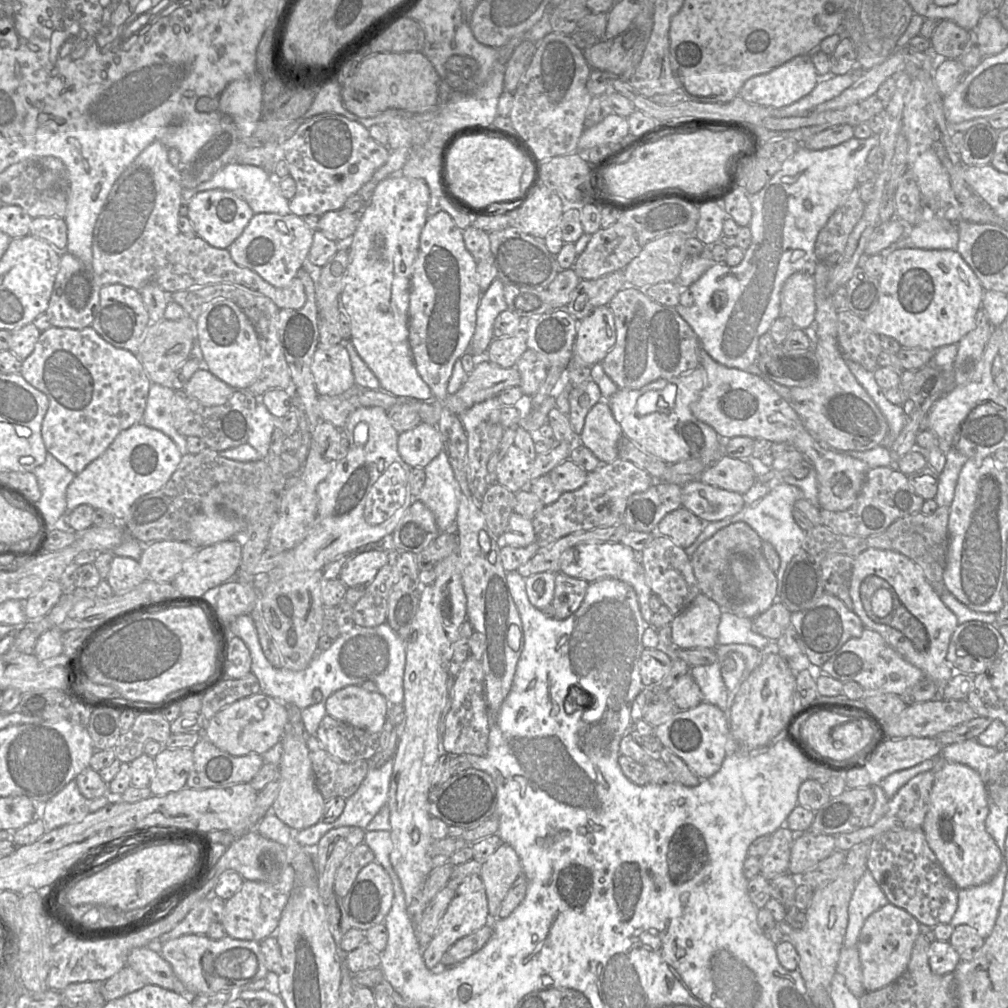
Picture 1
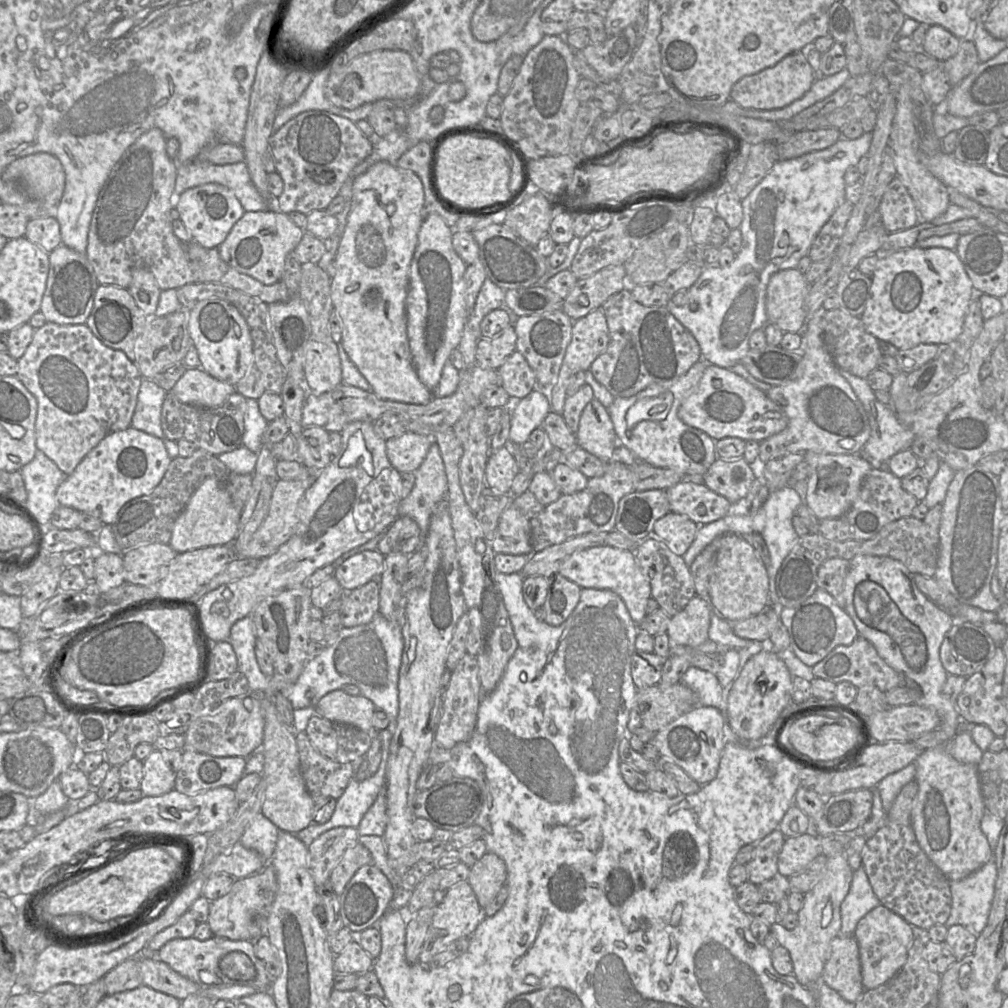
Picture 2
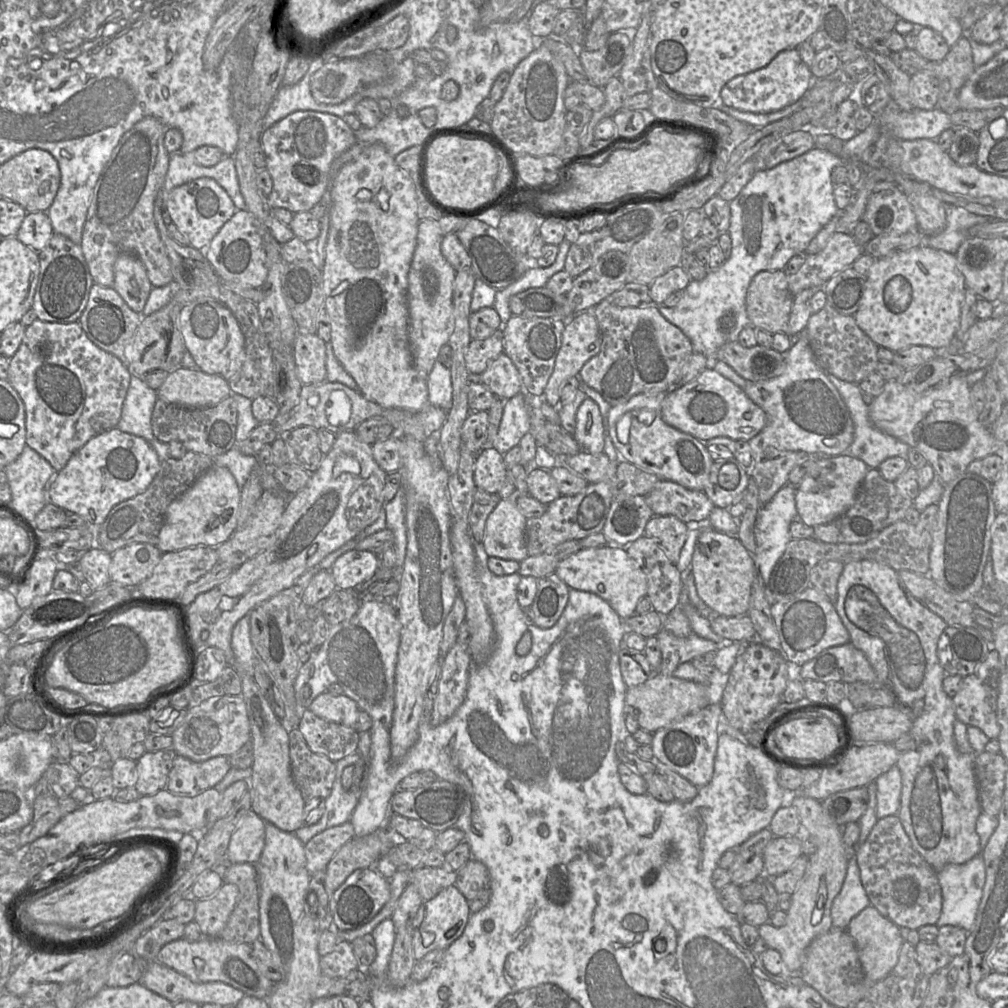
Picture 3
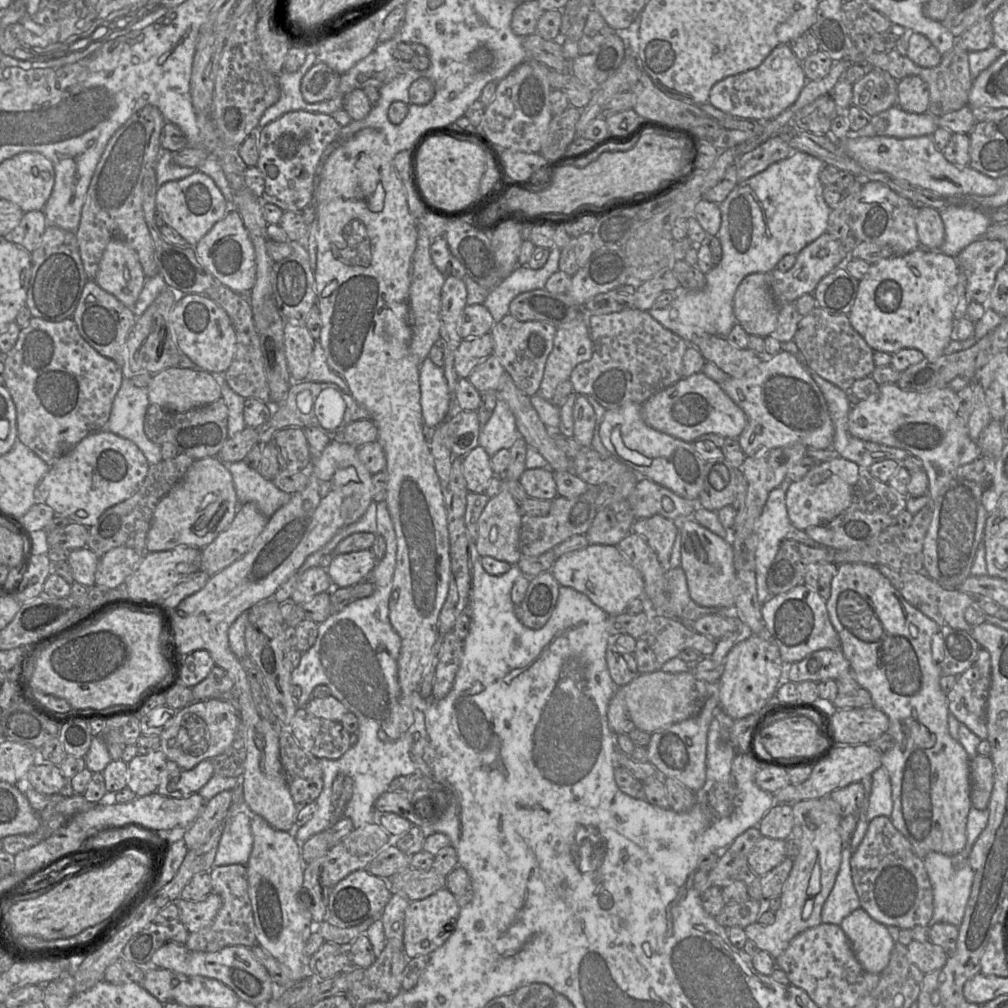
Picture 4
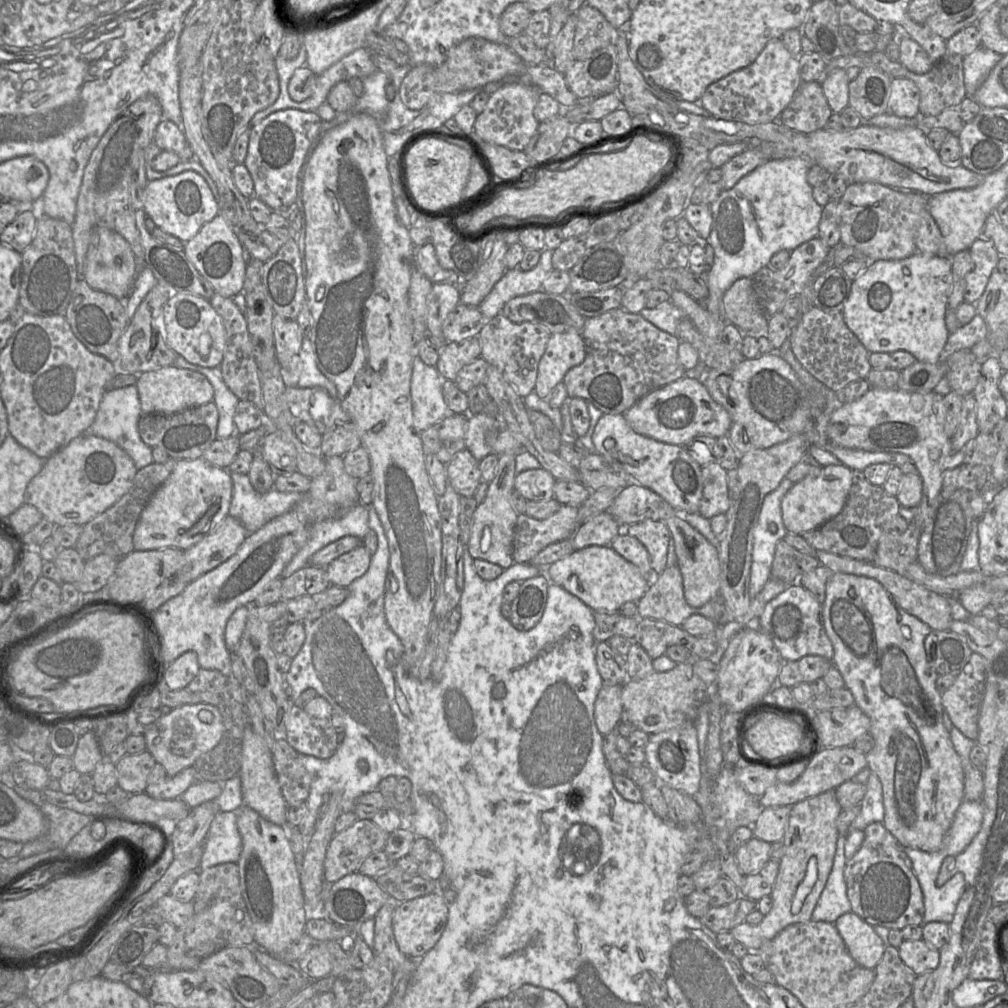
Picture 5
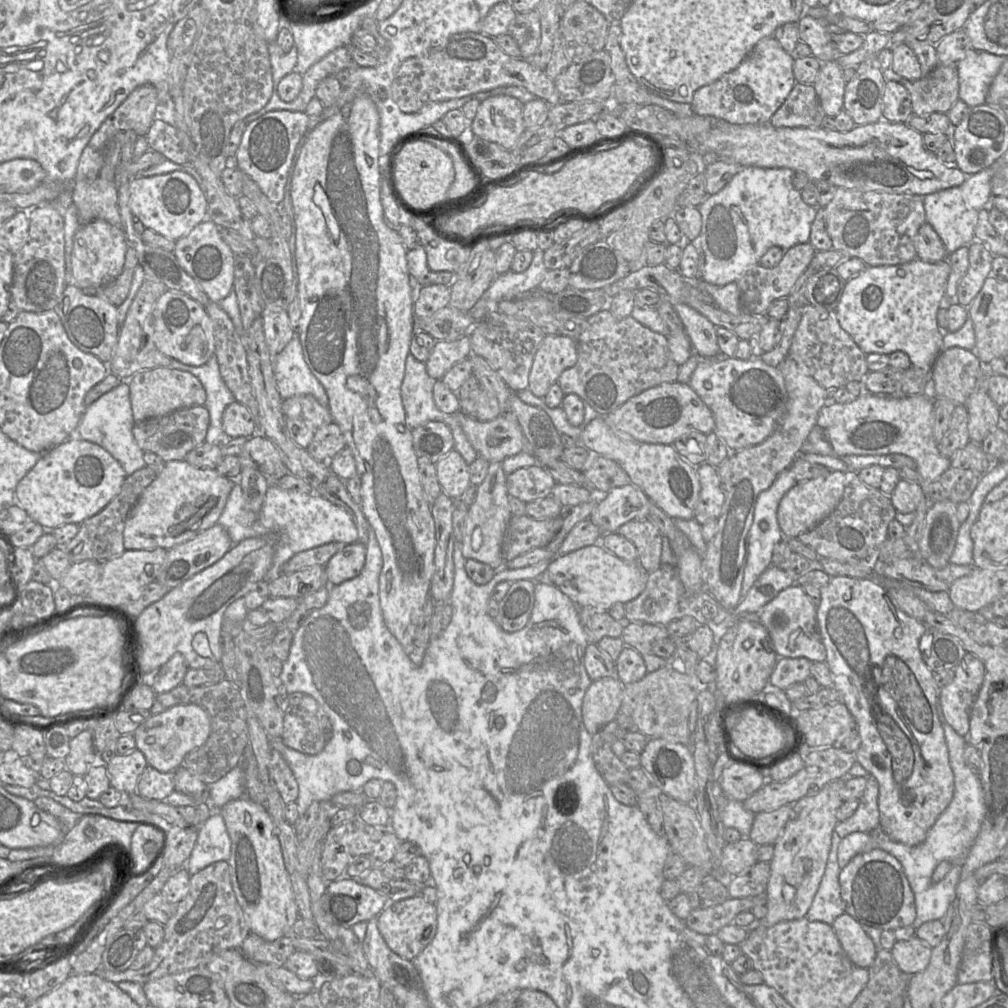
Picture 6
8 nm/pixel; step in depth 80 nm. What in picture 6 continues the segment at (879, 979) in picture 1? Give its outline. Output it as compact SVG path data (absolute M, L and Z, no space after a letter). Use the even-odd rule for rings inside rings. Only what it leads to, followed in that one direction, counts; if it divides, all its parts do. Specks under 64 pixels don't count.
M847 913L838 916L831 925L849 959L868 969L875 960L877 948L863 925Z

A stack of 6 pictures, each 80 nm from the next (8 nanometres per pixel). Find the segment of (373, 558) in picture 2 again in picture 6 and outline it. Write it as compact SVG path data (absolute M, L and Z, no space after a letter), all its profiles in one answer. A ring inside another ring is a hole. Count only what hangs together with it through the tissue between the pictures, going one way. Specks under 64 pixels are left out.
M360 542L346 544L325 565L328 584L339 585L360 574L366 560L366 547Z

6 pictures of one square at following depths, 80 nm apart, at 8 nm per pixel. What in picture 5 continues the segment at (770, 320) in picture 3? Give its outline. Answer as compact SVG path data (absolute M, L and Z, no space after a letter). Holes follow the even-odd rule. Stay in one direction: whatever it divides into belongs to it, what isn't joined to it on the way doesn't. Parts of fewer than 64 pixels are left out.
M751 277L736 280L725 291L722 316L724 322L734 324L744 335L767 336L768 315L760 304Z

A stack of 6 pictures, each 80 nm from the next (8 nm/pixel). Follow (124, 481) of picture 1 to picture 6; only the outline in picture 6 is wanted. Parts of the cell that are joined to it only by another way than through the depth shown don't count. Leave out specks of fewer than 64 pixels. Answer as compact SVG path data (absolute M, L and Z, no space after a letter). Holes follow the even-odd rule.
M66 440L44 452L35 466L18 483L13 505L23 509L33 522L46 530L67 524L80 525L99 513L119 493L126 477L120 463L101 446L85 440Z

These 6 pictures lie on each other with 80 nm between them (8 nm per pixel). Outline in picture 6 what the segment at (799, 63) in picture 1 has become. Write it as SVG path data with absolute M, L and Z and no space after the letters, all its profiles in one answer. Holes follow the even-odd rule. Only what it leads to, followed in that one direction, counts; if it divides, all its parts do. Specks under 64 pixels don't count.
M775 37L762 38L735 69L694 93L690 103L694 114L722 119L732 124L769 124L796 84L794 60Z

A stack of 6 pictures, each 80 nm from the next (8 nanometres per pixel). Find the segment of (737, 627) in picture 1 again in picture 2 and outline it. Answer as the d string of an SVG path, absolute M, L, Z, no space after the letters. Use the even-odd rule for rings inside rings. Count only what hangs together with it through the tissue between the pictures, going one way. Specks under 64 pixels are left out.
M716 612L711 616L708 638L719 646L731 646L732 648L745 649L750 651L752 655L763 649L767 649L768 646L768 642L754 641L738 637L734 634L731 623Z

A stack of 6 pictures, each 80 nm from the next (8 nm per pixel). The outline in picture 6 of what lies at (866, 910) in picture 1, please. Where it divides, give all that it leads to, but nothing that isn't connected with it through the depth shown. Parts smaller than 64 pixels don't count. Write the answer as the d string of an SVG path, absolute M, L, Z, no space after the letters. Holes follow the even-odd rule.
M833 833L825 873L813 902L804 917L809 921L819 921L831 925L838 916L845 913L845 902L841 897L839 884L841 868L837 860L841 839L839 835Z

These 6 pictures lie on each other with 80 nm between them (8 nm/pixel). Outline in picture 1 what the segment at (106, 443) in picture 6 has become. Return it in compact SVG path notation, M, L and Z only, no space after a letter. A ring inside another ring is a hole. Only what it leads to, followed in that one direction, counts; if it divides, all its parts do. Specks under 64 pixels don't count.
M152 383L141 423L170 437L177 445L180 453L185 455L188 453L186 448L187 437L179 434L173 425L171 410L174 395L175 390L172 388Z

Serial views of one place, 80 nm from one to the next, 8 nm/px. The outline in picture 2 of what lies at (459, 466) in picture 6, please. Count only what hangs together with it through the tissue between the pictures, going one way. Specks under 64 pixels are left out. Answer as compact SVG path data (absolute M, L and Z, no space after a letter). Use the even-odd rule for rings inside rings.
M502 447L492 451L485 468L486 486L498 493L509 494L519 466L509 449Z

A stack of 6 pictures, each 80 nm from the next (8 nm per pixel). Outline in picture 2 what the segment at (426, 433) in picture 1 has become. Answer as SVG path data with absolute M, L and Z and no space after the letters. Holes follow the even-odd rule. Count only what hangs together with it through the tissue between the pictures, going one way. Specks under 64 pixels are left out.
M407 432L386 440L387 457L391 465L401 472L415 472L424 462L435 437Z

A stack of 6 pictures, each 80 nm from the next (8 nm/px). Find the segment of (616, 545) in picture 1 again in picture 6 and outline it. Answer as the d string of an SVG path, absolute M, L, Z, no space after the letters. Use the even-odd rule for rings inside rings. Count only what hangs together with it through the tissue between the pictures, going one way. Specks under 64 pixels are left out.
M585 546L563 556L553 558L547 568L549 579L578 607L606 611L616 603L627 603L645 589L646 572L638 562L623 560L603 546Z

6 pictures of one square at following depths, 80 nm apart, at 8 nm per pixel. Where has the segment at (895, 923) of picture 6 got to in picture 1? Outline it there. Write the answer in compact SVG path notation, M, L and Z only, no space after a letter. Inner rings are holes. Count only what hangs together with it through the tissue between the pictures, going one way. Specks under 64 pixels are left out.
M921 829L894 830L870 841L867 869L890 904L906 910L920 924L949 924L958 907L958 888L944 872Z

